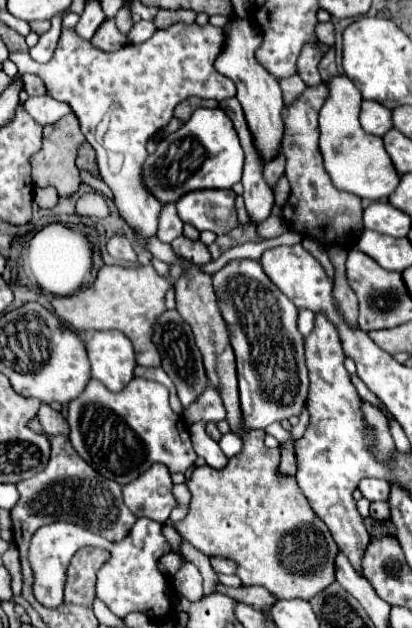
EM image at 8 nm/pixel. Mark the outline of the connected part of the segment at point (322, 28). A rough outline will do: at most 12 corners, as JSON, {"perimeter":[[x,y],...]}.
{"perimeter":[[331,21],[319,22],[315,28],[318,40],[329,46],[335,43]]}

